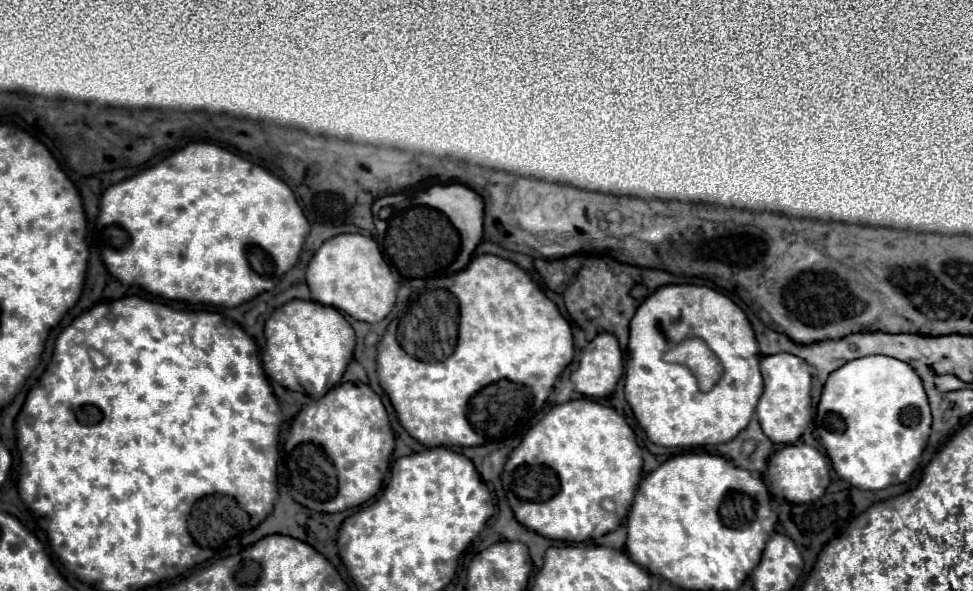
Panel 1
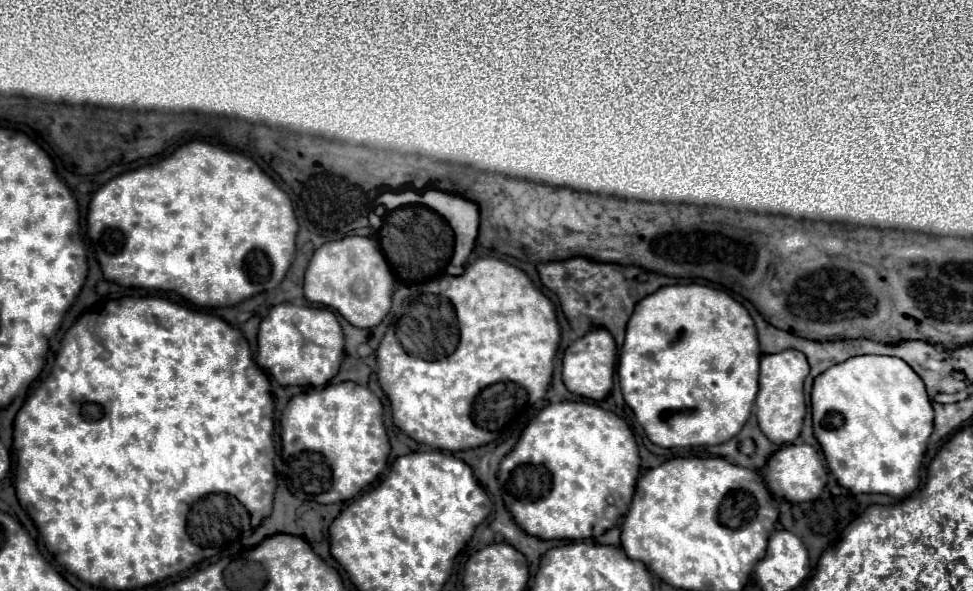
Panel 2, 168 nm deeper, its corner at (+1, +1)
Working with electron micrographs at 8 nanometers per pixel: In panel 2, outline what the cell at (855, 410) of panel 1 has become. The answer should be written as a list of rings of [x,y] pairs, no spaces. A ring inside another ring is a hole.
[[[859,355],[837,363],[813,383],[811,393],[813,431],[823,449],[827,465],[841,487],[851,493],[885,493],[903,497],[917,489],[919,467],[933,431],[933,407],[921,377],[897,357]]]

